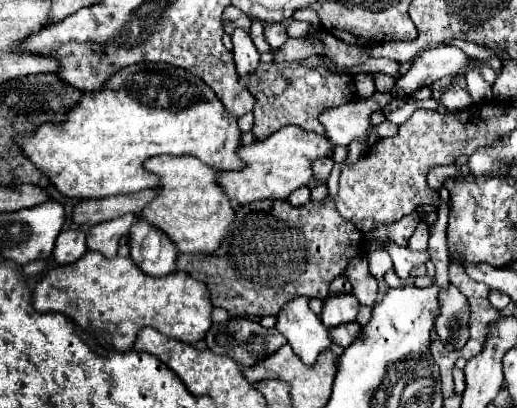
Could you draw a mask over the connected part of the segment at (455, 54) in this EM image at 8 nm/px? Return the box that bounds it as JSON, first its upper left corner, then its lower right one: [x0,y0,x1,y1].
[392,45,497,98]

